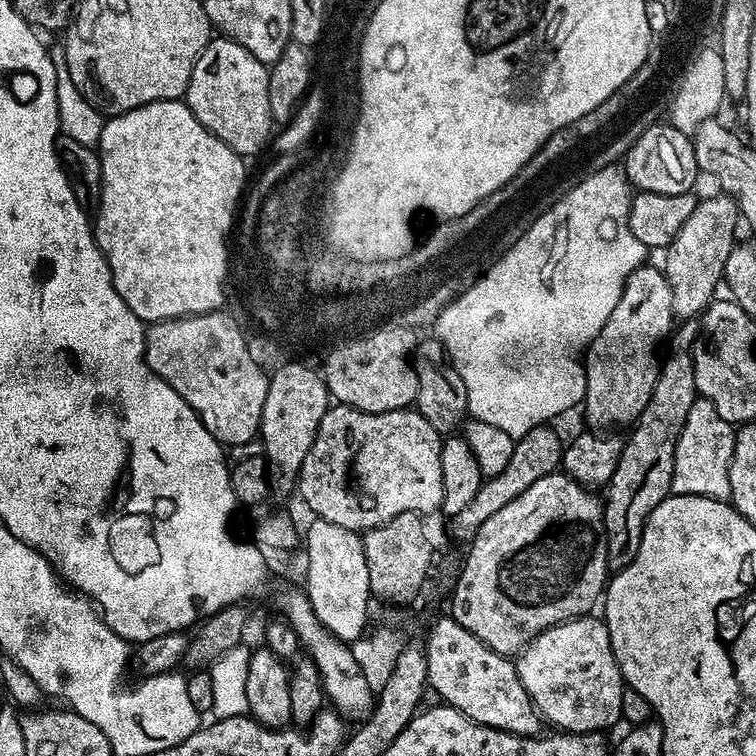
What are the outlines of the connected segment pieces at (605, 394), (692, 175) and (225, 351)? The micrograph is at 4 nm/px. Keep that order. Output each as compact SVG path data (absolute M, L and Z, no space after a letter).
M659 267L635 268L622 290L622 298L618 298L618 306L606 318L606 326L586 349L582 363L586 374L586 394L582 401L584 416L591 427L596 430L616 430L619 424L635 425L636 419L646 410L646 402L650 402L650 394L654 394L656 379L660 373L661 357L656 357L656 351L669 339L674 328L674 317L671 306L670 282Z
M662 122L643 131L627 151L622 167L629 183L637 190L658 194L682 194L691 191L700 176L691 137Z
M199 316L199 318L174 318L158 320L147 325L144 334L144 361L154 374L158 374L200 416L200 421L214 434L222 446L228 444L248 444L257 439L262 418L262 406L266 406L266 390L269 373L260 368L251 358L246 346L246 338L236 332L236 318L224 316Z

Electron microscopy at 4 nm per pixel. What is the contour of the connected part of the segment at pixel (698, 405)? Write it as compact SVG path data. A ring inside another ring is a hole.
M697 398L686 414L678 446L674 450L673 496L705 496L731 501L730 458L734 458L736 428L718 414L714 402Z

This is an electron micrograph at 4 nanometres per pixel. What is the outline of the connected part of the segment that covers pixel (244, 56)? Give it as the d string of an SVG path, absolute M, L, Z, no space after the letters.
M213 38L198 54L198 62L194 62L194 74L190 74L186 103L188 109L230 150L234 150L242 158L256 156L264 147L268 148L274 136L274 121L270 114L270 82L268 81L269 65L258 62L246 46L227 38Z

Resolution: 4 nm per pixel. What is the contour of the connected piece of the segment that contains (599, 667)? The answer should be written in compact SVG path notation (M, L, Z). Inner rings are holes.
M595 615L578 616L575 620L567 620L547 628L525 646L523 652L515 657L516 673L530 696L536 711L545 721L553 725L553 729L561 732L598 732L604 728L612 728L621 723L622 694L625 690L624 675L620 672L618 662L614 658L614 650L610 646L610 634L603 619Z

